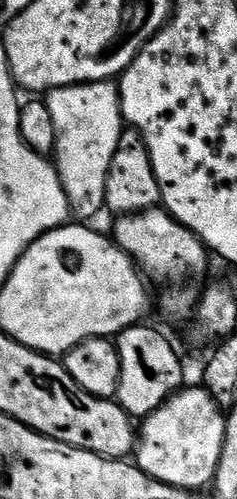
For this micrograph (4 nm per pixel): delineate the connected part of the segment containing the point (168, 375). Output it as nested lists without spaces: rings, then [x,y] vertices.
[[[136,325],[117,336],[121,357],[121,381],[117,402],[132,417],[146,417],[184,386],[183,363],[175,347],[159,331],[148,325]]]

